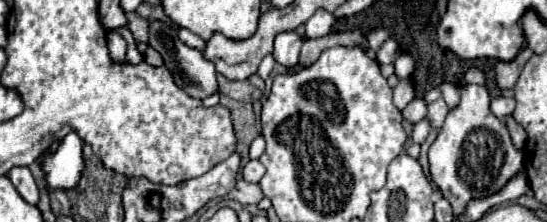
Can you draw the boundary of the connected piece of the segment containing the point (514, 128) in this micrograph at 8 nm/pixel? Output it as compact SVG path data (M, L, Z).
M507 117L505 123L507 123L507 127L509 127L509 133L511 133L513 145L515 145L519 151L523 151L523 147L525 147L525 139L527 139L525 129L523 129L523 127L513 119L513 117Z

